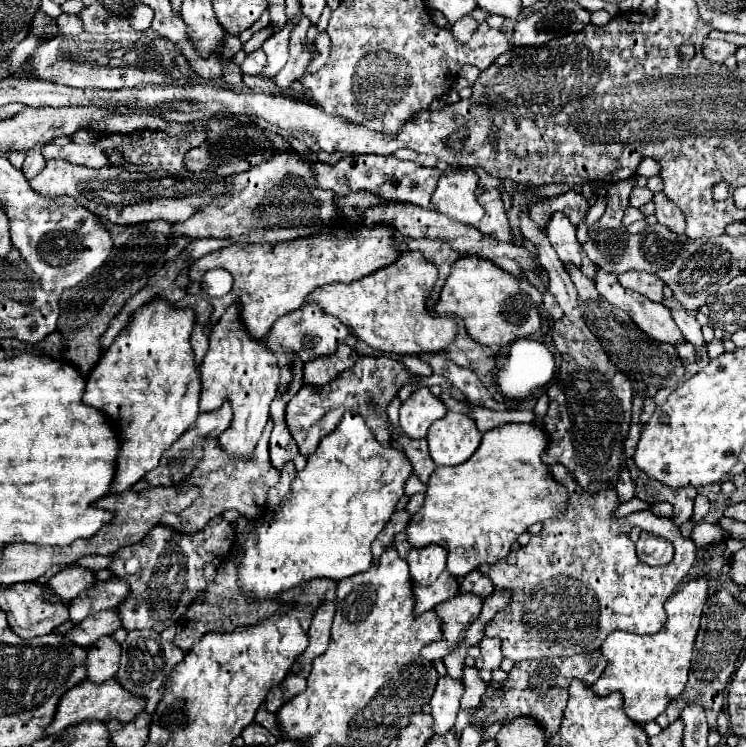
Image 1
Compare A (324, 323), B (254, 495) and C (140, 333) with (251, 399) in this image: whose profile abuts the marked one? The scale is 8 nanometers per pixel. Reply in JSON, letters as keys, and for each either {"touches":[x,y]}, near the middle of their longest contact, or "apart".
{"A":{"touches":[277,363]},"B":{"touches":[253,449]},"C":{"touches":[201,388]}}

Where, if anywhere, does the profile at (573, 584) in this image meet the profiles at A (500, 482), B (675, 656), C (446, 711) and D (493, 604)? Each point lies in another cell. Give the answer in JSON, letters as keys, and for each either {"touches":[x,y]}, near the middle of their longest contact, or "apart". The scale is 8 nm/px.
{"A":{"touches":[567,492]},"B":{"touches":[645,634]},"C":"apart","D":{"touches":[510,597]}}

